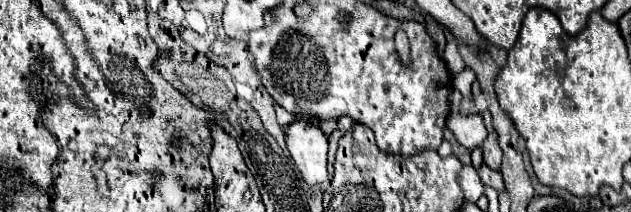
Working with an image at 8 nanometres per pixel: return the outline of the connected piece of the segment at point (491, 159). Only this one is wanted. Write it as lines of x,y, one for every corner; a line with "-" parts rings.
484,111
484,123
486,123
486,129
488,129
488,137
484,141
484,165
498,171
500,169
500,159
502,159
502,149
498,147
498,135
492,127
492,119
490,119
488,111

